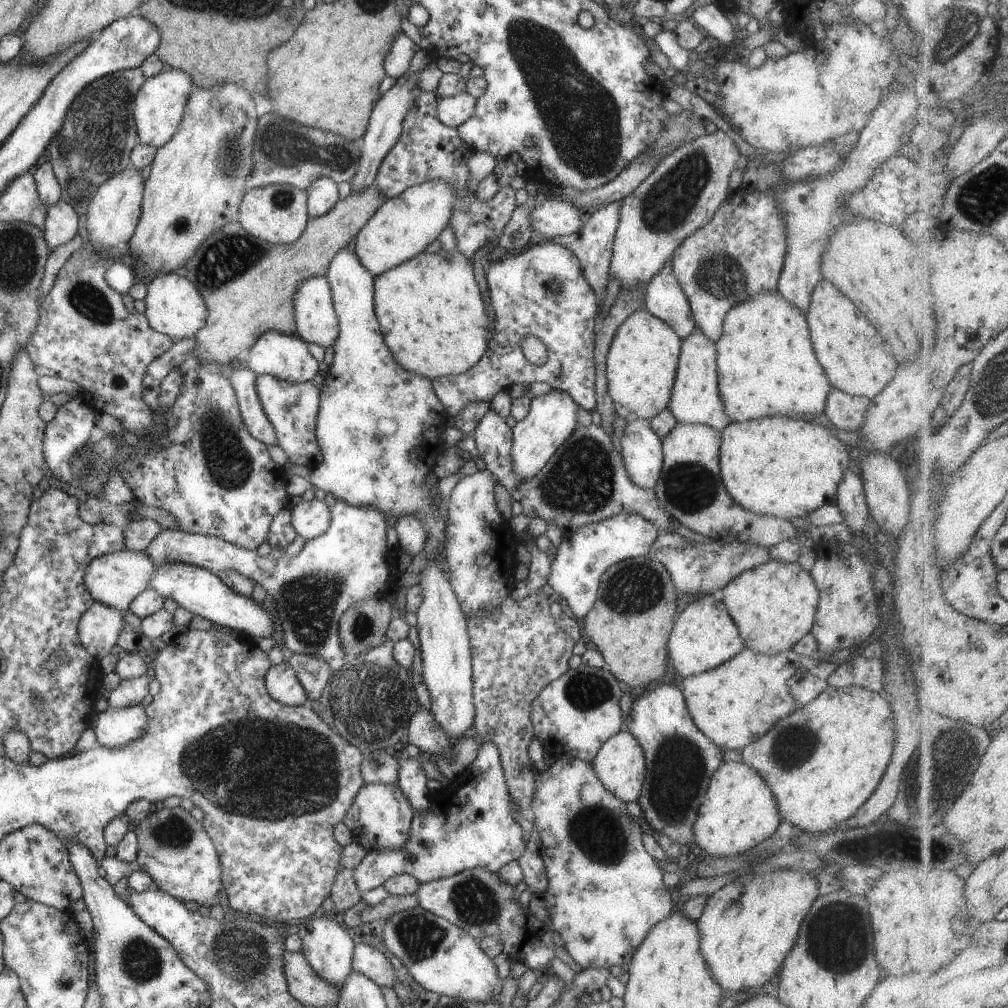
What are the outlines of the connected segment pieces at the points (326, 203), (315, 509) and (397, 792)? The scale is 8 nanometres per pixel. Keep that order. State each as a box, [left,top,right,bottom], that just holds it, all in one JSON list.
[[307,177,339,219],[292,498,331,541],[343,783,414,852]]

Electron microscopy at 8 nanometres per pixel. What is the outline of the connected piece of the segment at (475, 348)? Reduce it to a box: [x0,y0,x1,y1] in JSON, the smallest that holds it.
[374,249,489,382]

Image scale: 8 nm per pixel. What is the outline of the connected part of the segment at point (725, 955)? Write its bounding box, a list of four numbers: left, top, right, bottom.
[695,870,819,993]

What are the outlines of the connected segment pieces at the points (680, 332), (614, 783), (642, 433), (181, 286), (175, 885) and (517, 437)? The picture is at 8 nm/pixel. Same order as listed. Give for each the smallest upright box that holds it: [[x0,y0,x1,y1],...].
[[644,260,696,340],[591,731,646,804],[620,419,663,489],[146,272,208,340],[136,807,221,907],[511,388,579,481]]

